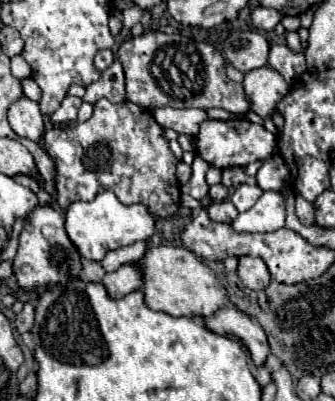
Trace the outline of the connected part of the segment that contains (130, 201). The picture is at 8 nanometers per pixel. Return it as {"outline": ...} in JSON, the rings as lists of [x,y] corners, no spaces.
{"outline":[[[100,99],[96,105],[94,105],[94,113],[92,113],[92,117],[88,119],[88,121],[84,121],[84,123],[76,123],[74,127],[68,127],[68,129],[50,129],[46,135],[44,135],[44,147],[46,147],[46,153],[54,159],[54,163],[56,163],[56,177],[54,177],[54,181],[56,181],[56,203],[58,203],[58,207],[60,209],[66,209],[70,203],[74,203],[74,201],[90,201],[90,199],[94,199],[100,191],[112,191],[112,193],[116,193],[116,197],[118,197],[118,201],[122,201],[122,205],[136,205],[136,203],[142,203],[142,205],[146,205],[148,209],[150,209],[150,213],[154,215],[154,217],[170,217],[170,215],[174,215],[176,211],[178,211],[178,207],[180,207],[180,187],[178,187],[178,179],[176,179],[176,157],[172,155],[172,151],[170,151],[170,147],[168,147],[168,141],[162,137],[162,127],[154,121],[154,117],[152,117],[152,113],[148,111],[148,109],[142,109],[140,105],[134,105],[134,103],[130,103],[130,101],[124,101],[124,103],[118,103],[118,105],[114,105],[114,103],[110,103],[108,99]]]}

